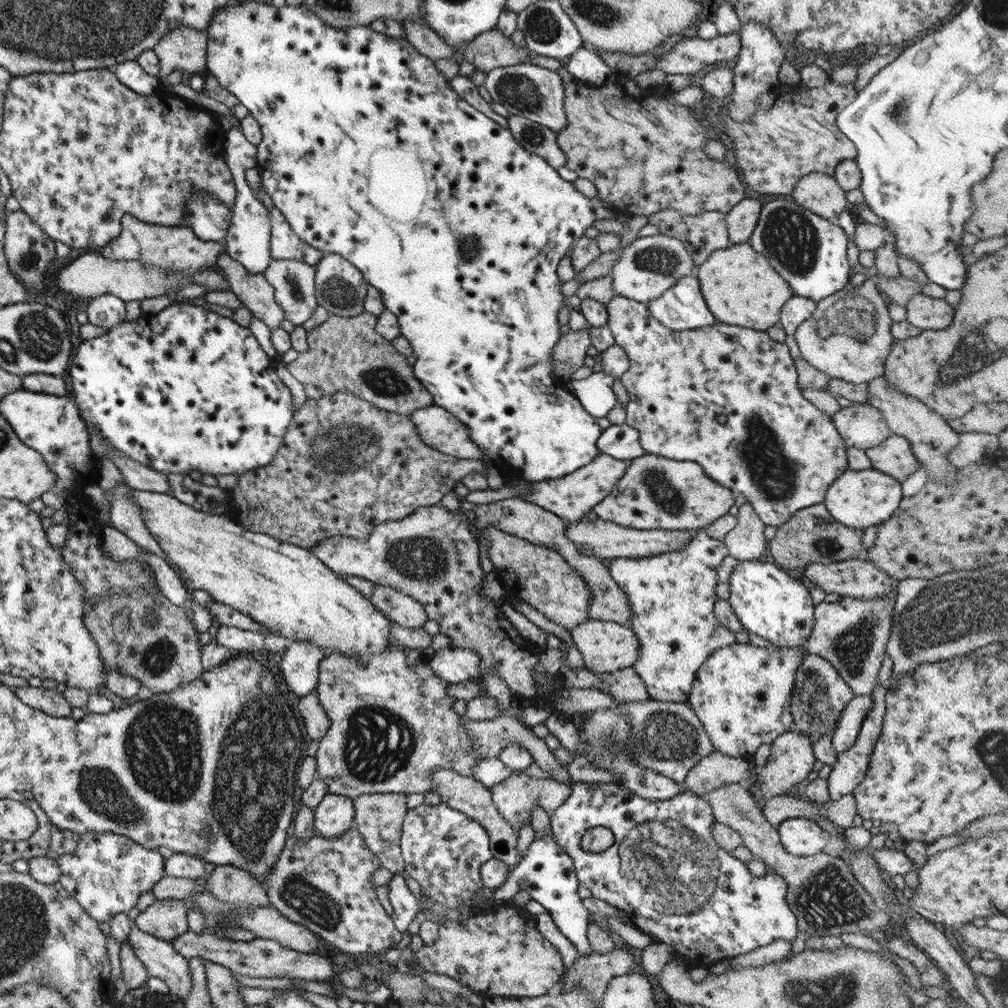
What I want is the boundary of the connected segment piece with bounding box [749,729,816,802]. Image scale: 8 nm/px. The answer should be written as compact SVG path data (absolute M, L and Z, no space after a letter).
M793 729L781 734L771 745L772 748L766 766L762 768L761 772L757 773L759 783L754 790L749 790L758 802L768 800L773 796L786 795L795 784L802 782L812 772L816 759L810 739L805 734Z

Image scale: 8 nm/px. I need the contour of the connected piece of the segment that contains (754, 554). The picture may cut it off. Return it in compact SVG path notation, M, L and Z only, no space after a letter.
M746 501L739 508L737 518L735 528L730 530L722 541L727 546L728 555L741 561L766 558L768 553L768 541L766 541L766 536L764 536L766 525L758 518L753 504L750 501Z

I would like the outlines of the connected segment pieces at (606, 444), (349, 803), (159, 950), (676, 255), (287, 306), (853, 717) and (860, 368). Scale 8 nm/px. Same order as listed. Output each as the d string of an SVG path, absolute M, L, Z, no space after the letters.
M612 425L603 430L597 446L599 453L608 454L616 460L634 460L646 453L639 444L639 432L632 427Z
M328 793L313 810L315 832L325 839L339 837L354 824L354 813L353 799Z
M132 926L122 948L134 949L149 976L163 980L169 987L170 995L176 995L182 1000L190 995L193 980L189 959L175 951L170 943L146 932L142 933Z
M657 235L638 237L623 249L620 258L611 269L610 276L618 295L648 304L660 298L674 286L683 276L695 274L696 264L686 245L673 236Z
M274 260L263 272L274 287L275 301L285 312L285 319L295 326L310 320L318 308L315 295L315 267L300 260Z
M874 695L867 696L866 698L855 696L843 710L832 736L837 755L855 744L862 721L867 712L872 709L873 700Z
M868 277L862 285L846 286L819 300L812 316L798 326L794 335L801 357L830 379L869 384L885 373L885 362L894 339L891 333L893 321L874 280Z

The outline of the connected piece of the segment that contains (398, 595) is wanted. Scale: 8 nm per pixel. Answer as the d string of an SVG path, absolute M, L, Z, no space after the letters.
M375 585L371 603L389 620L406 628L420 628L427 621L426 609L420 601L395 588Z

